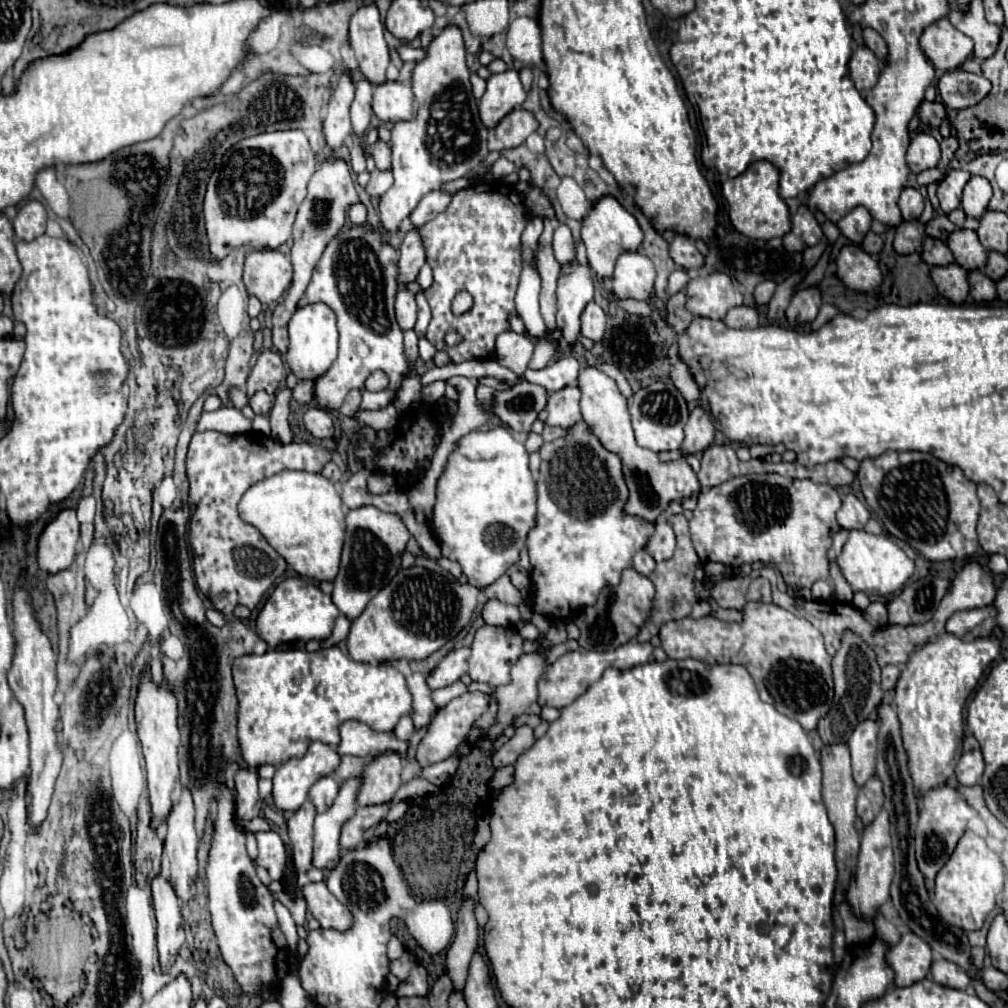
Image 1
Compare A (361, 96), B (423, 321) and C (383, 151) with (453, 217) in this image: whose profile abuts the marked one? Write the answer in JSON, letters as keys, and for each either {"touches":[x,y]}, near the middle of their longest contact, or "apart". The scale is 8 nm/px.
{"A":"apart","B":{"touches":[431,312]},"C":"apart"}

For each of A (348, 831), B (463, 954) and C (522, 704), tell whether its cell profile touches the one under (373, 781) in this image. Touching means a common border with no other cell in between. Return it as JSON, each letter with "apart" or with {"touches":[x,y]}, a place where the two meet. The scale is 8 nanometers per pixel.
{"A":{"touches":[372,804]},"B":"apart","C":"apart"}

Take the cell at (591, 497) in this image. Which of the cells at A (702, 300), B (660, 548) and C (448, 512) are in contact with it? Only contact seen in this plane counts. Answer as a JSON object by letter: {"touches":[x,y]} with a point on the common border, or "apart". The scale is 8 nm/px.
{"A":"apart","B":{"touches":[651,535]},"C":{"touches":[536,512]}}

